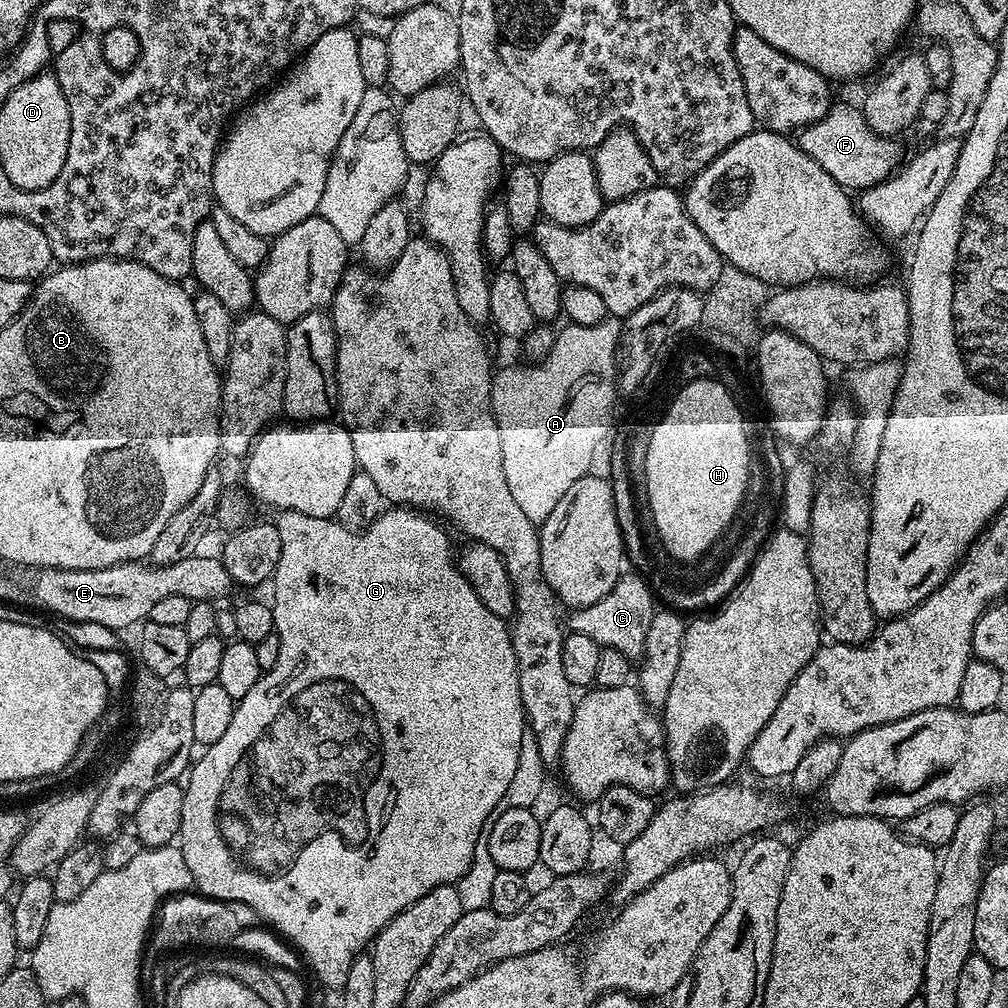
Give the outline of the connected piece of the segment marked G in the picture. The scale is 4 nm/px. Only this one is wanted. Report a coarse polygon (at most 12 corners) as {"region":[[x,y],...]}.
{"region":[[281,511],[193,885],[321,983],[471,866],[509,625],[431,515]]}

